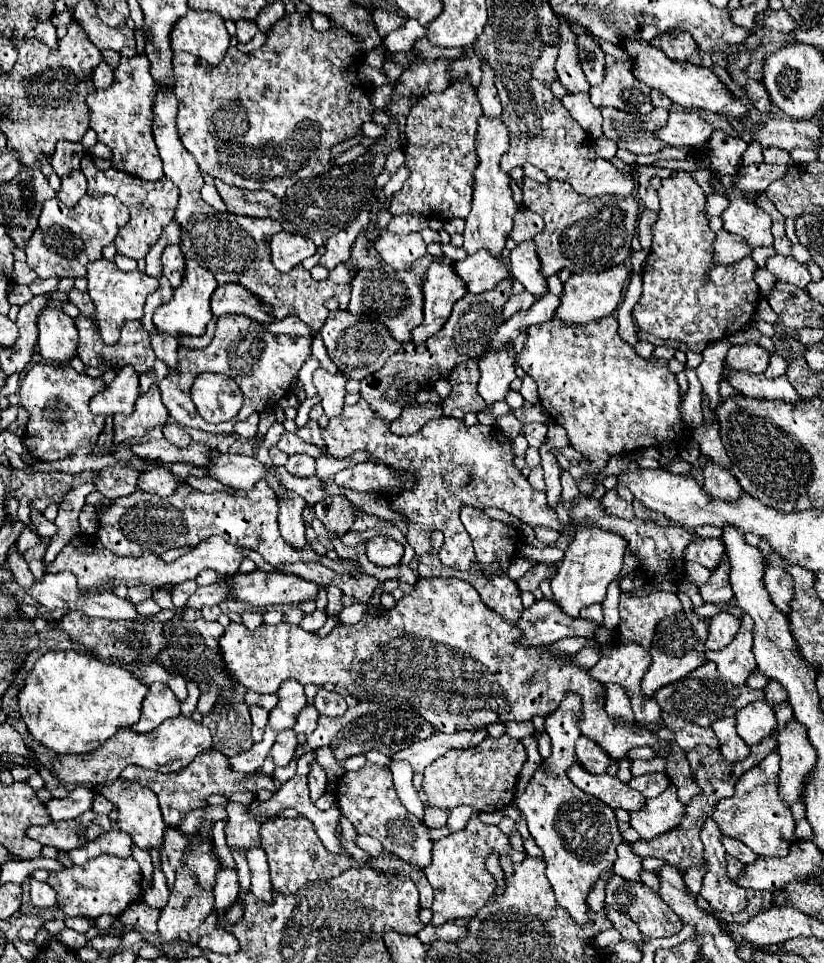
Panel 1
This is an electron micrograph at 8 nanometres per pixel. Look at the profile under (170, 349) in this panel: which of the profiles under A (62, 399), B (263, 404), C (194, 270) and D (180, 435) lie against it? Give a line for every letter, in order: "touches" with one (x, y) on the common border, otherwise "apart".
A: apart
B: touches (176, 359)
C: touches (166, 333)
D: apart

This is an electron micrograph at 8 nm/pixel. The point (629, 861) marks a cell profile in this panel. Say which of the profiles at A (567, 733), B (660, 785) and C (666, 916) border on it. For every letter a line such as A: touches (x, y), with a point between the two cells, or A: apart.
A: touches (616, 853)
B: apart
C: touches (627, 878)

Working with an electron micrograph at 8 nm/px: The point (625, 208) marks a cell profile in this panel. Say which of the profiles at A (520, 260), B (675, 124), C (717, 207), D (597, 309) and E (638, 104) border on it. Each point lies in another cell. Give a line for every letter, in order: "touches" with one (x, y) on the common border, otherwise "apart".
A: touches (539, 259)
B: apart
C: apart
D: touches (599, 270)
E: apart

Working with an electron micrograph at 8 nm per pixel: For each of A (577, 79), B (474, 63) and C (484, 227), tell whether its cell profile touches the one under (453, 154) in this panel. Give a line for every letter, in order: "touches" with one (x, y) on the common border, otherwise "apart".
A: apart
B: touches (466, 78)
C: touches (476, 166)

